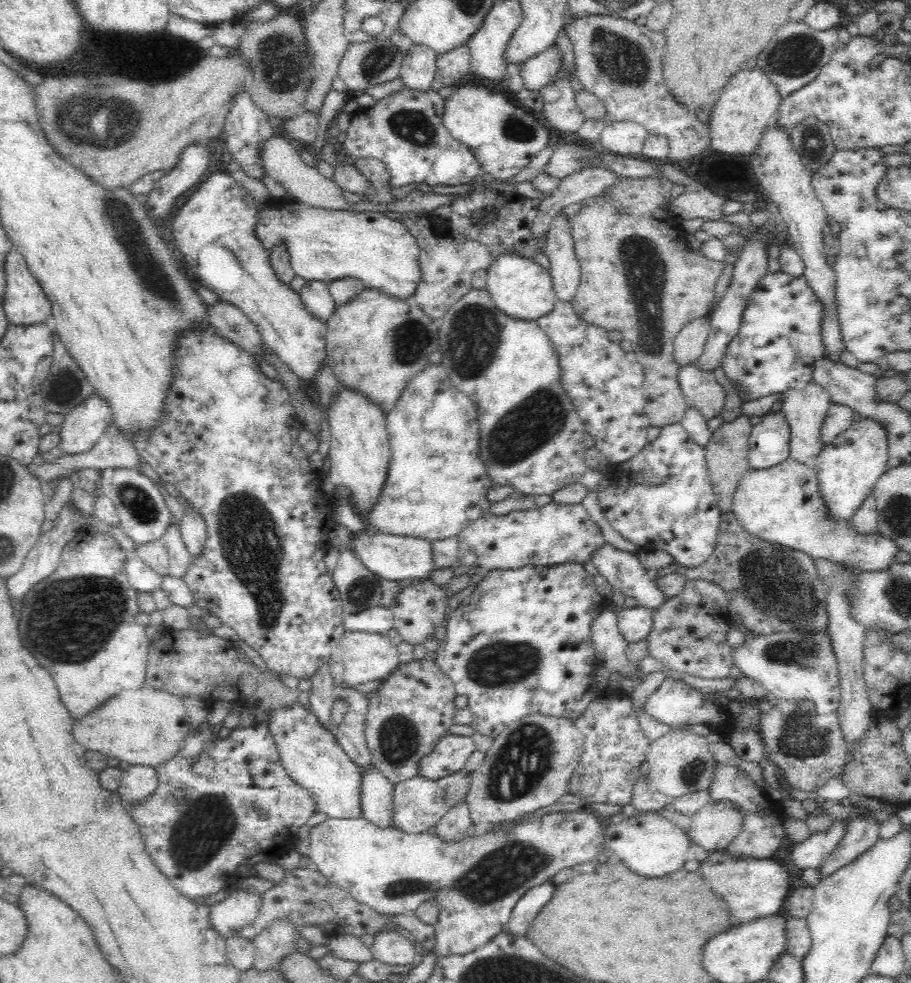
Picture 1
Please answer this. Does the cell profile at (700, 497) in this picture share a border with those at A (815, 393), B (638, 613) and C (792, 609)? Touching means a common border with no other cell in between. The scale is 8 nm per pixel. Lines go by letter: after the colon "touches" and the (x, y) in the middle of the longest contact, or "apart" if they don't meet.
A: apart
B: apart
C: touches (708, 556)

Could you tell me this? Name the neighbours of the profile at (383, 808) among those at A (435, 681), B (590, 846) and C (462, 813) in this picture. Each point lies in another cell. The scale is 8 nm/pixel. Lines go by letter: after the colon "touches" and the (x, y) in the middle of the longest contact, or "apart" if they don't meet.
A: touches (384, 775)
B: touches (375, 824)
C: apart

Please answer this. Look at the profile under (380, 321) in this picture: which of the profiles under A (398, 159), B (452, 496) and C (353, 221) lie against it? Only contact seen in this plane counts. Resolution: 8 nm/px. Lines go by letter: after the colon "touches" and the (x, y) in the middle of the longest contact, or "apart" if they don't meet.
A: apart
B: touches (405, 387)
C: touches (388, 293)

